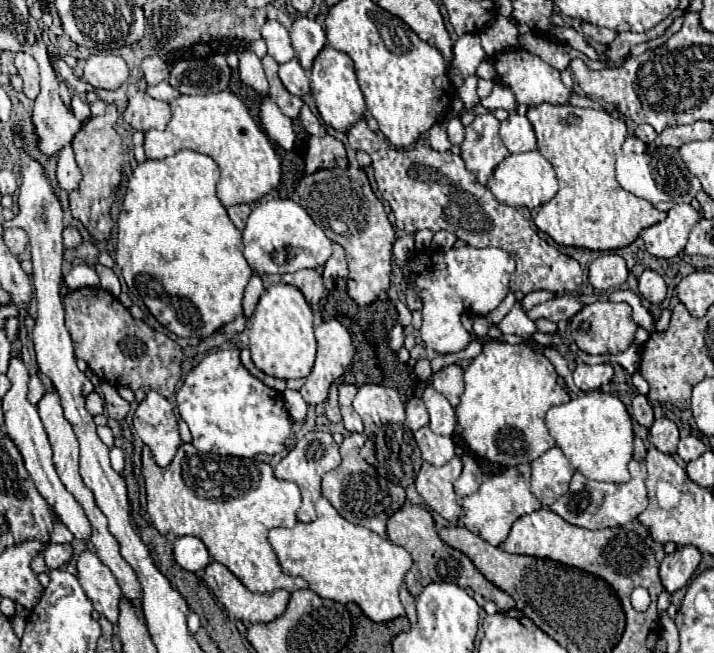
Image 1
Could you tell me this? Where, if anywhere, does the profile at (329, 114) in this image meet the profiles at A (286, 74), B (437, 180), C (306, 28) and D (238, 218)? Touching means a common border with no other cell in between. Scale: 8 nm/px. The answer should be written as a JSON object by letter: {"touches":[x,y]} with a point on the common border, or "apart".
{"A":{"touches":[310,81]},"B":{"touches":[355,123]},"C":{"touches":[316,57]},"D":"apart"}

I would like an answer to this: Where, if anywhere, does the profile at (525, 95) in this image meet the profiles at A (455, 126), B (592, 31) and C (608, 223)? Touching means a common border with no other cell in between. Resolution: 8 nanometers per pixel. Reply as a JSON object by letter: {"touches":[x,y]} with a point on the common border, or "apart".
{"A":"apart","B":"apart","C":{"touches":[545,102]}}

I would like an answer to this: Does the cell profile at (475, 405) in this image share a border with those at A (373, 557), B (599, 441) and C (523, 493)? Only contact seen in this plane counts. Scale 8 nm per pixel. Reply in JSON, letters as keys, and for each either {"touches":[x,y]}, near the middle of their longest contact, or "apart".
{"A":"apart","B":{"touches":[546,422]},"C":{"touches":[517,465]}}

